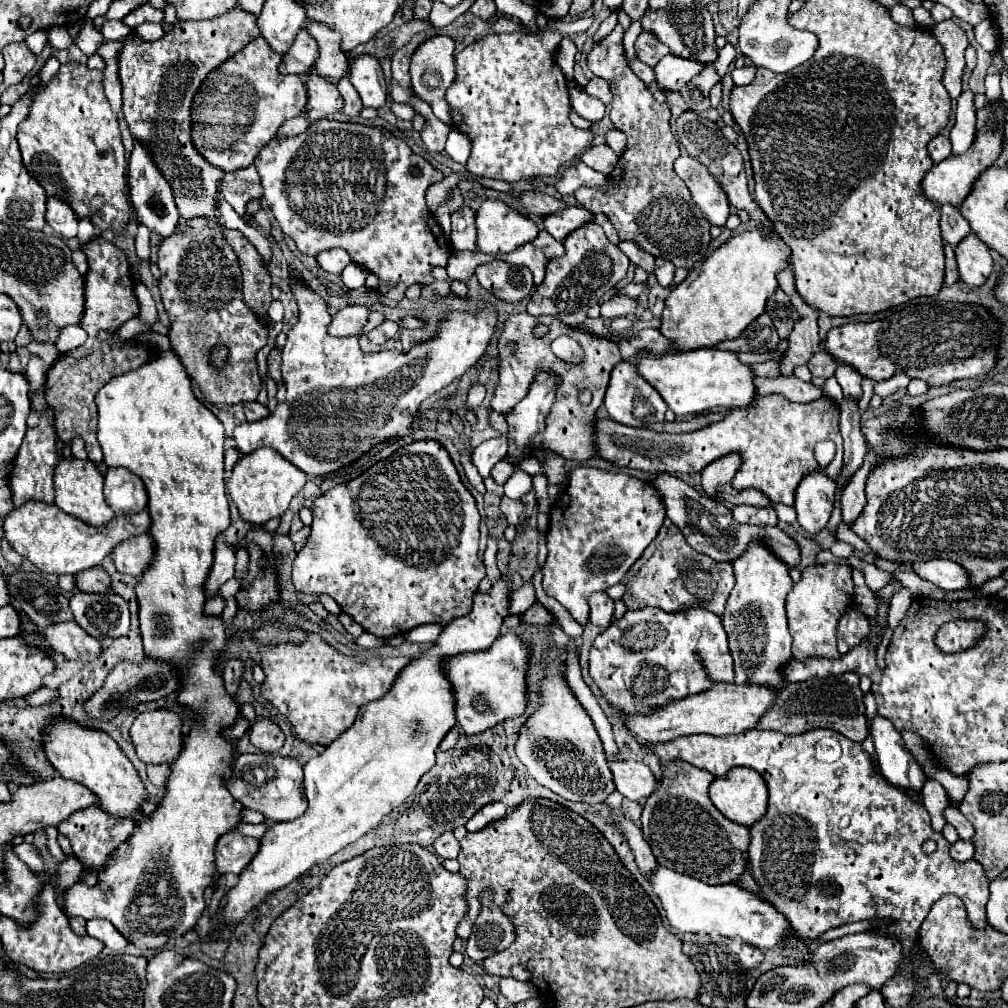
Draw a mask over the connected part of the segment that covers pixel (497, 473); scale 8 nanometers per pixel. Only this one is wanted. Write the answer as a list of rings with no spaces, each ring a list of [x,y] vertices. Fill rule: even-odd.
[[[500,461],[494,469],[492,469],[492,477],[498,485],[504,485],[504,481],[510,477],[510,465],[506,461]]]

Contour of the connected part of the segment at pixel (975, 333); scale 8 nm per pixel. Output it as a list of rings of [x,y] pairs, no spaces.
[[[914,303],[896,311],[892,317],[872,323],[848,323],[828,331],[824,347],[836,359],[854,367],[862,377],[868,377],[874,383],[886,381],[892,375],[904,373],[910,379],[922,379],[930,387],[946,385],[956,379],[970,379],[986,375],[996,365],[996,321],[980,305],[962,305],[962,303]]]

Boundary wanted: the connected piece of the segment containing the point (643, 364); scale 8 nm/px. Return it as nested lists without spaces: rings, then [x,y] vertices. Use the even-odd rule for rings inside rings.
[[[694,349],[694,351],[666,351],[654,355],[652,351],[640,351],[636,359],[638,373],[662,395],[666,405],[676,415],[702,413],[704,409],[734,409],[748,407],[754,397],[752,371],[748,365],[740,363],[736,353],[718,349]]]

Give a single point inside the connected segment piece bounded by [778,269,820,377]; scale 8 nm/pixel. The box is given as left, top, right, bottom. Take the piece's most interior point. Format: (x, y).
(804, 340)

